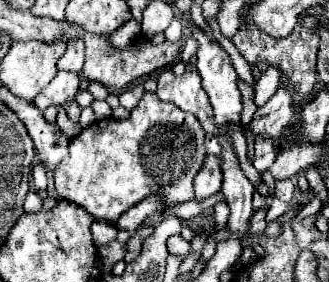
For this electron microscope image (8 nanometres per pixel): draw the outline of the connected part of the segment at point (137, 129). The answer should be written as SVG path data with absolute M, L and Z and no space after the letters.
M143 93L139 105L131 109L127 119L101 119L83 129L69 141L69 157L61 161L55 173L55 189L59 197L83 207L95 219L117 223L123 211L135 207L147 197L159 197L167 205L179 205L191 199L193 179L205 161L205 131L197 117L181 111L173 103L165 103L157 93Z

